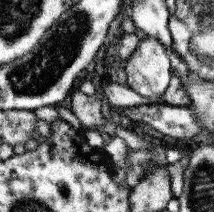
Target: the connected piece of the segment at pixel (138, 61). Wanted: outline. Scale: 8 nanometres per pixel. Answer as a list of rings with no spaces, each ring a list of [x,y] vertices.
[[[147,36],[140,39],[132,56],[121,64],[124,84],[140,96],[162,96],[170,84],[171,62],[162,42]]]

